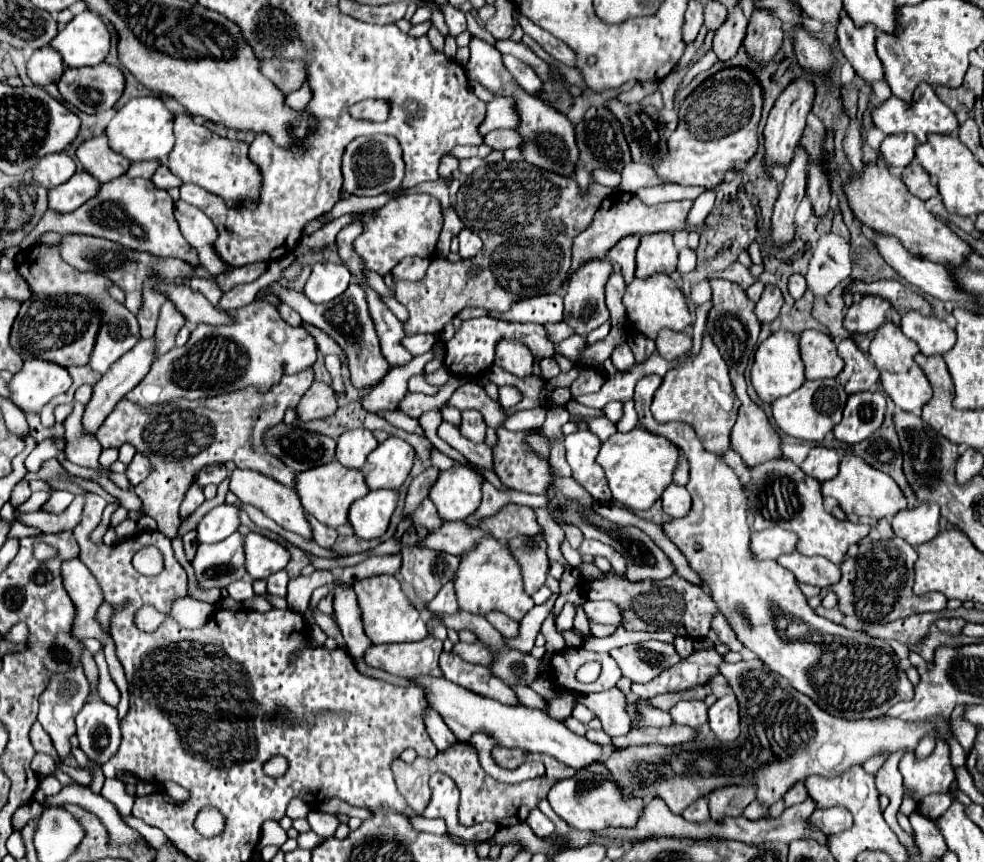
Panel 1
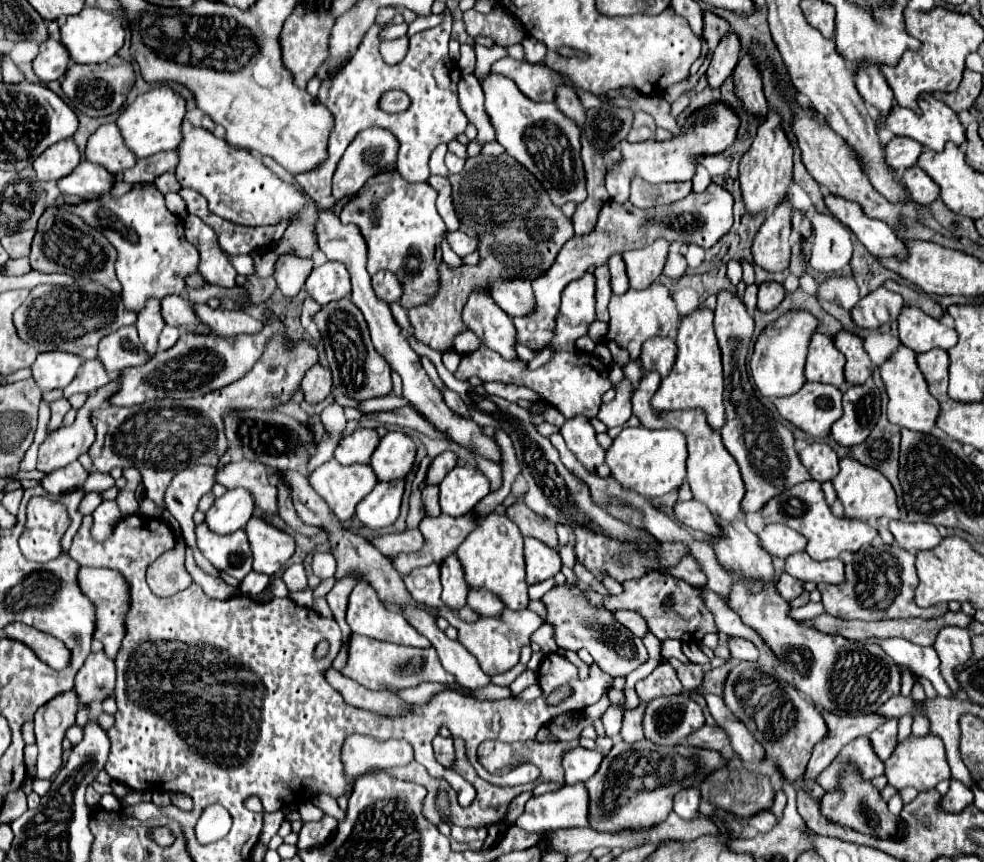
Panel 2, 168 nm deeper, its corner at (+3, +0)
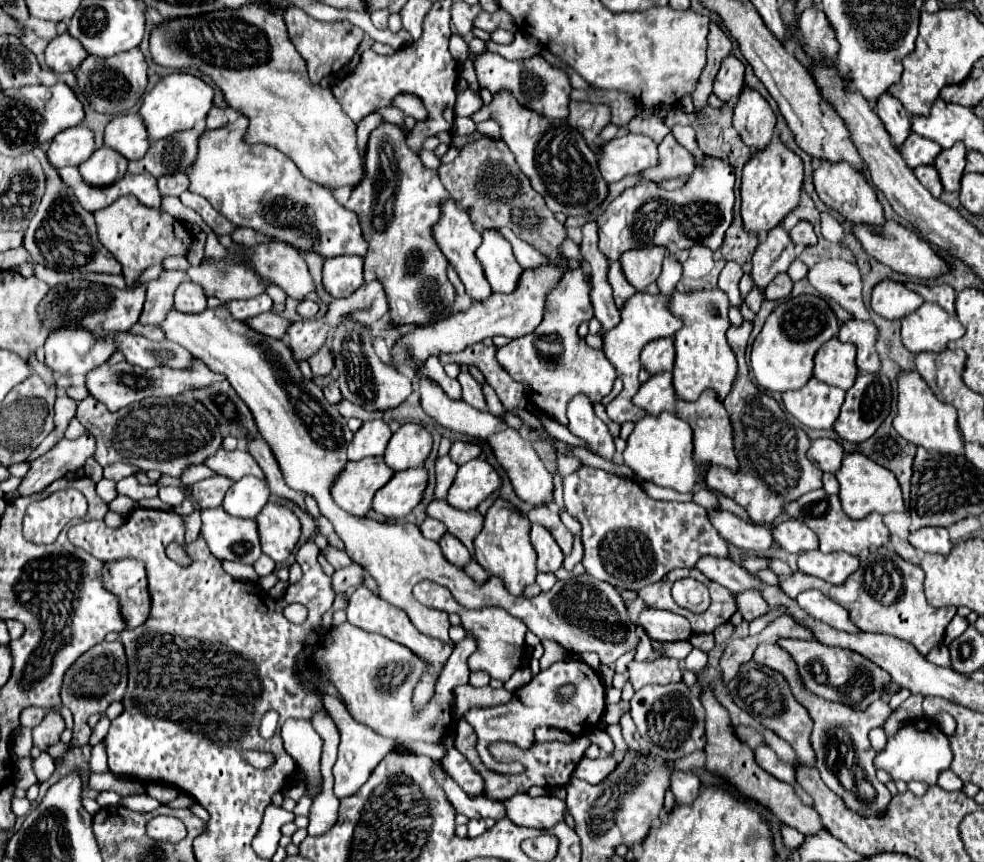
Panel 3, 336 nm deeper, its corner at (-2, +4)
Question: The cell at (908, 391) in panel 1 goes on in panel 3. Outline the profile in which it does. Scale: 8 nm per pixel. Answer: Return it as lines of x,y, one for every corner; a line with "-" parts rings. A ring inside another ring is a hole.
916,371
898,373
898,413
894,417
894,429
914,445
922,445
932,453
962,455
962,435
956,427
956,409
936,399
932,389

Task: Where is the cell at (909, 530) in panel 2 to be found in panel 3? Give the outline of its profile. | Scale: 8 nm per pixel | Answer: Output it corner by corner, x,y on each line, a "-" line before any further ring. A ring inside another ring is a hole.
926,527
912,531
908,535
908,541
924,553
948,553
952,547
952,541
944,527

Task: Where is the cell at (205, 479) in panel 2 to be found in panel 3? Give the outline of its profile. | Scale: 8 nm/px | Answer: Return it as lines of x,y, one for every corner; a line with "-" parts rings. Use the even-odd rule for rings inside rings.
160,487
160,499
170,505
170,507
176,507
180,505
182,501
188,499
188,489
190,487

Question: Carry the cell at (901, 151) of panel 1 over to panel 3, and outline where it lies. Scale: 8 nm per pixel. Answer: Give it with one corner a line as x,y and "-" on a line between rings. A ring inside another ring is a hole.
910,133
906,141
900,145
900,155
906,161
910,169
916,169
918,165
932,165
936,155
942,151
934,141
926,137
918,137
916,133

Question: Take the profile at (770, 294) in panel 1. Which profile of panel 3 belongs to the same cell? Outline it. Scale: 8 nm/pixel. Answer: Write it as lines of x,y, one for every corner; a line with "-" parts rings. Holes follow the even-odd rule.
780,273
780,275
776,275
776,277
768,283
768,287
764,289
764,297
766,297
768,301
776,301
776,299
788,297
790,291
792,291
792,281
790,281
788,273

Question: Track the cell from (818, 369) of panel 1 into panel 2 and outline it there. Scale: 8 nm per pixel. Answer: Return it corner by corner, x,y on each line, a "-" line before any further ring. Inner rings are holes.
815,333
813,341
809,345
809,353
807,353
805,379
841,387
845,381
843,365
845,365
845,357
833,345
833,339
827,335

